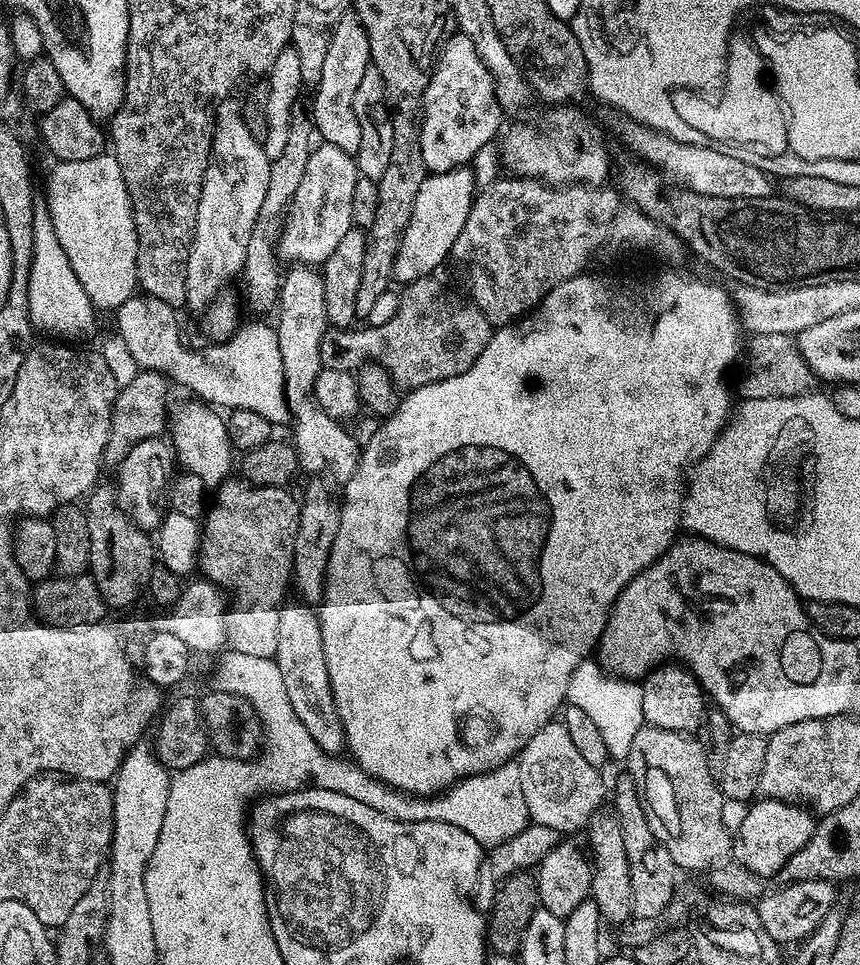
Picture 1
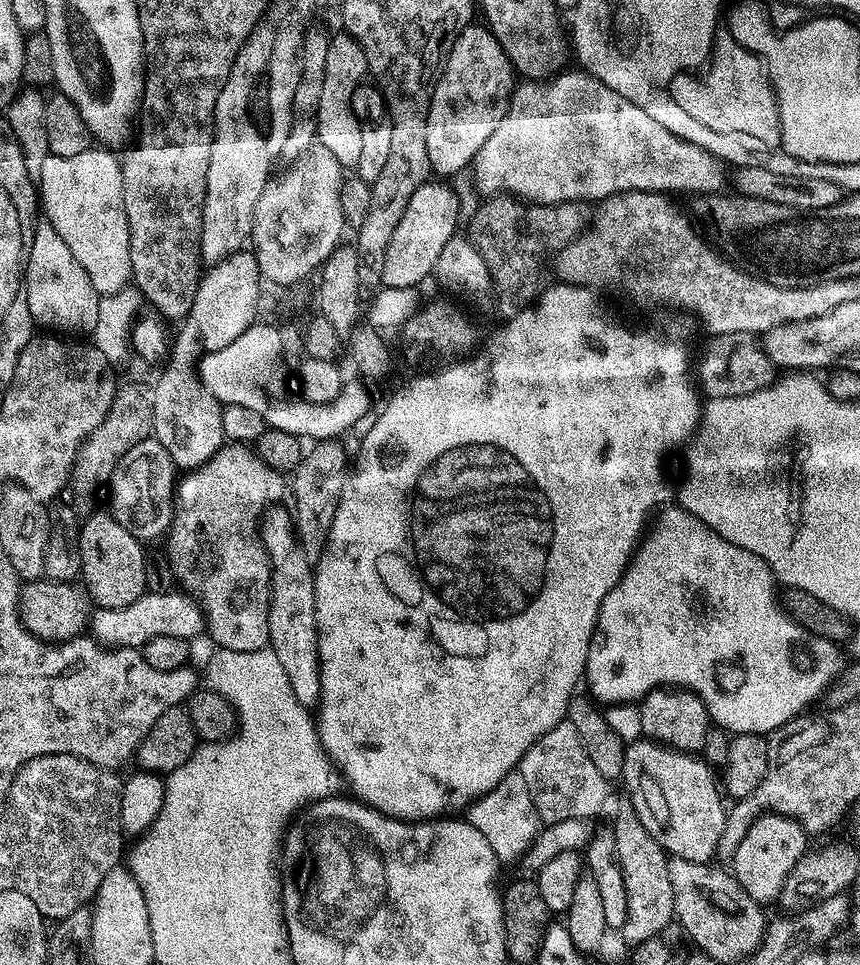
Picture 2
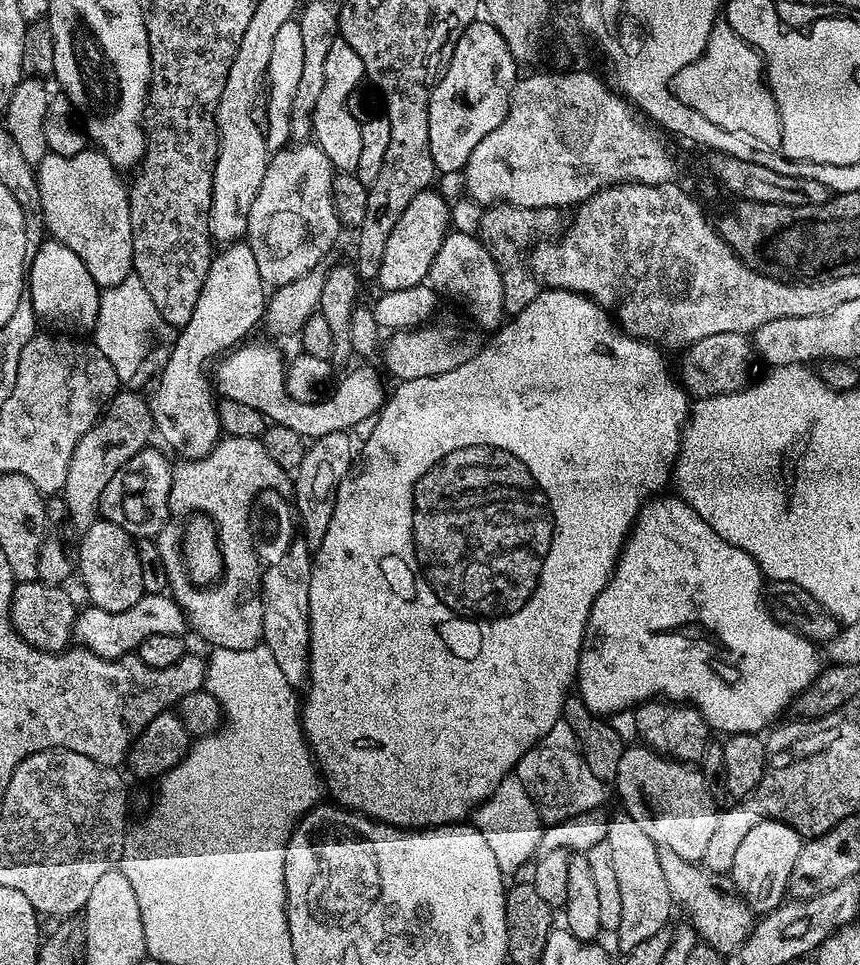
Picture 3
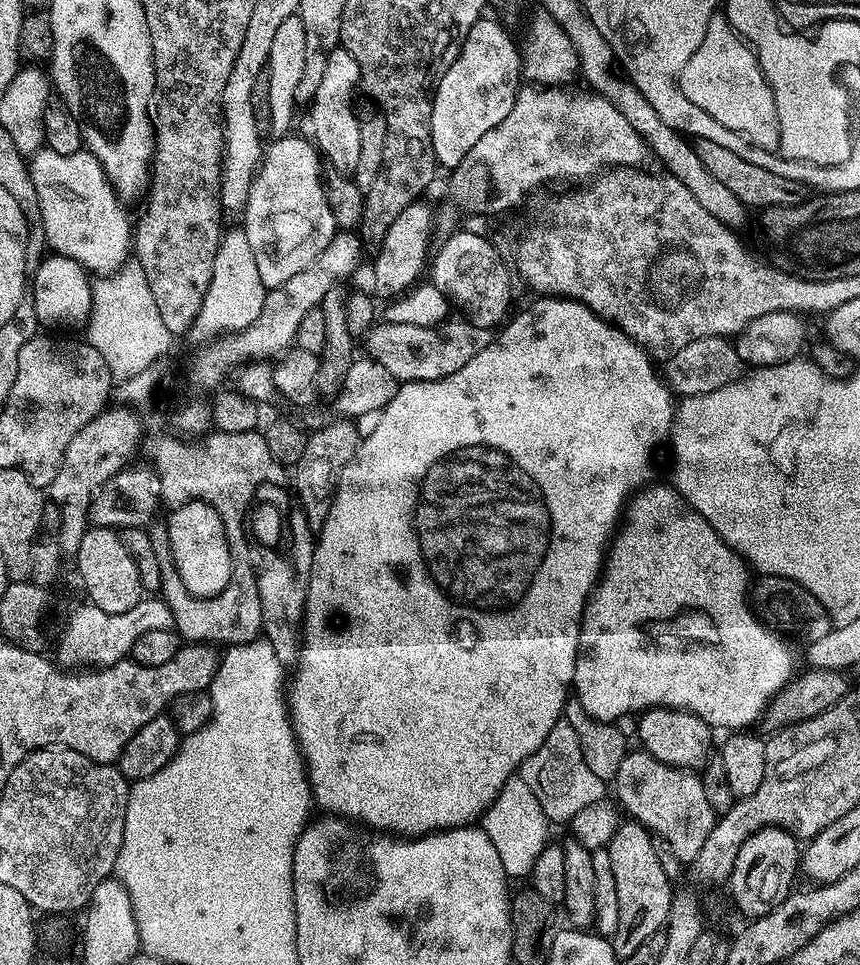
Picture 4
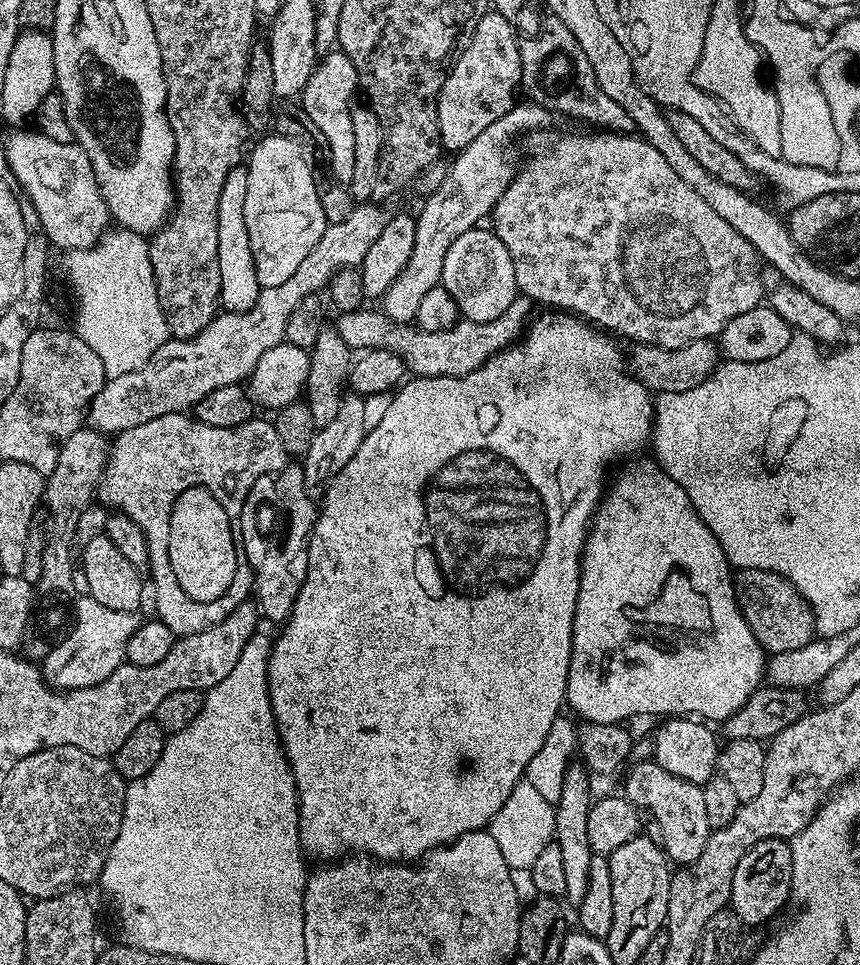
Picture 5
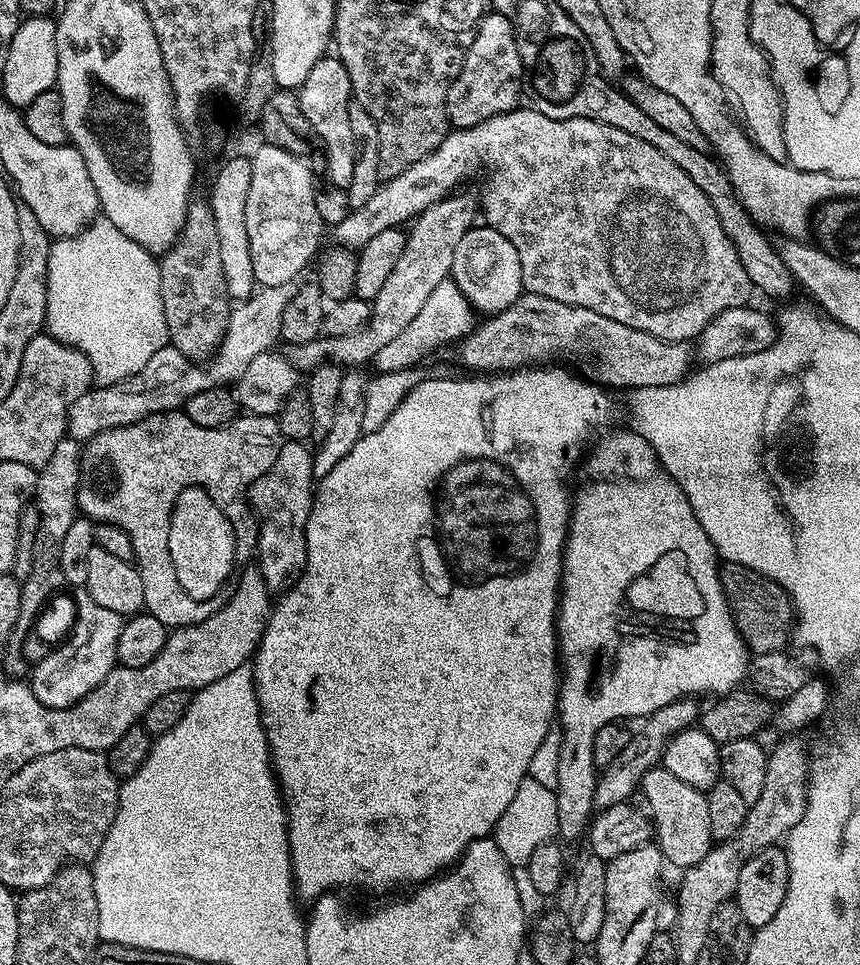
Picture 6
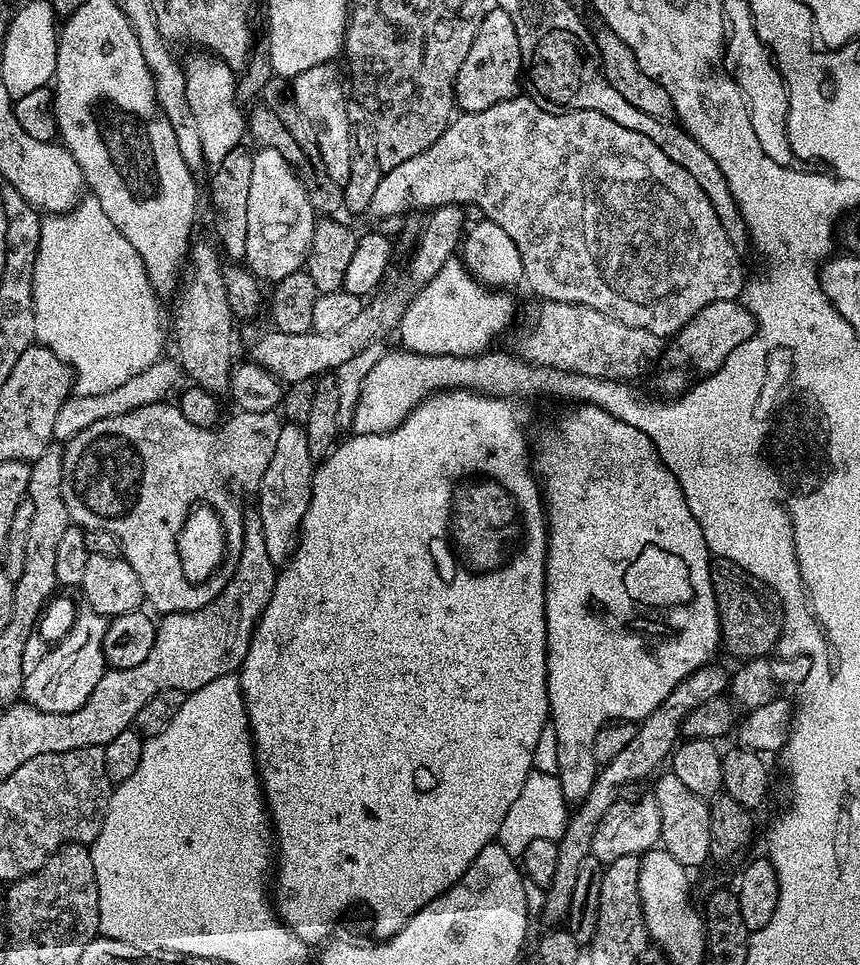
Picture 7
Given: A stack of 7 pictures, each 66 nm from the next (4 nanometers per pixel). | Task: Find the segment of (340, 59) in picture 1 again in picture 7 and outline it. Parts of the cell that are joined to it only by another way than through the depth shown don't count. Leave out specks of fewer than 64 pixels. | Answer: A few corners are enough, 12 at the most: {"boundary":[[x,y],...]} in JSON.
{"boundary":[[332,62],[291,77],[326,174],[350,182],[354,125]]}

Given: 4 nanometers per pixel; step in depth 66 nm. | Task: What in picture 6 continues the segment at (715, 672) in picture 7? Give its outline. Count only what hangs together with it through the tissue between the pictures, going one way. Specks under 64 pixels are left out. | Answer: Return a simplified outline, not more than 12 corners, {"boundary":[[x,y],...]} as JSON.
{"boundary":[[685,698],[639,721],[596,777],[594,809],[636,796],[668,740],[702,711]]}

